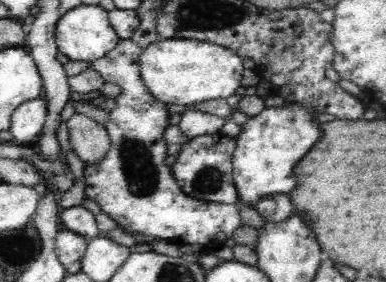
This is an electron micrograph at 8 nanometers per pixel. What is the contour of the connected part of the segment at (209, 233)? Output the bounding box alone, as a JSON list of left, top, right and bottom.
[84,38,243,250]

